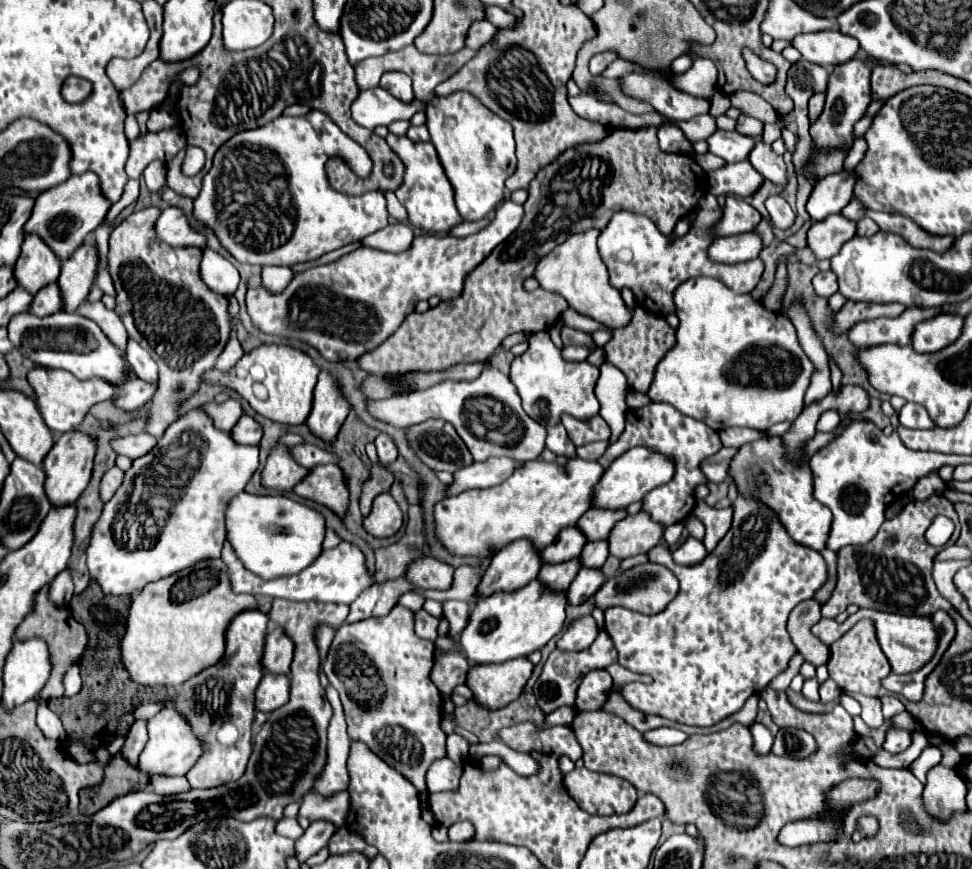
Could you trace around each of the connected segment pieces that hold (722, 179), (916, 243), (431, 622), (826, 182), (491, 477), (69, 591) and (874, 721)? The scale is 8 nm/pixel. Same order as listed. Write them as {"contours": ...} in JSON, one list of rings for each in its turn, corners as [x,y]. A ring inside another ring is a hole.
{"contours":[[[[741,161],[711,171],[707,175],[707,181],[709,181],[709,191],[715,195],[751,197],[761,189],[765,179],[761,177],[759,171],[755,171],[755,167],[749,161]]],[[[869,209],[865,211],[865,215],[871,217],[883,231],[897,233],[907,243],[911,243],[913,247],[919,247],[919,249],[931,249],[935,253],[945,253],[955,241],[955,237],[937,237],[937,235],[923,233],[923,229],[919,229],[909,217],[903,217],[903,215],[875,213],[875,211],[869,211]]],[[[417,611],[415,613],[415,633],[421,637],[421,639],[429,639],[429,641],[435,641],[437,639],[437,619],[433,615],[429,615],[427,611]]],[[[835,173],[831,177],[823,177],[815,187],[807,201],[807,213],[813,221],[823,221],[829,215],[841,213],[841,209],[853,199],[853,173]]],[[[491,457],[483,463],[467,465],[467,467],[453,473],[453,483],[447,485],[445,493],[447,495],[459,495],[465,489],[497,485],[499,481],[505,481],[511,475],[511,469],[515,469],[519,465],[521,465],[519,461],[511,461],[509,457],[501,457],[501,459]]],[[[67,571],[59,573],[51,585],[49,585],[49,599],[53,601],[53,605],[57,607],[69,607],[69,601],[73,597],[73,585],[71,585],[71,577]]],[[[845,693],[860,703],[862,707],[860,716],[870,728],[877,729],[884,723],[880,699],[868,697],[859,693]]]]}

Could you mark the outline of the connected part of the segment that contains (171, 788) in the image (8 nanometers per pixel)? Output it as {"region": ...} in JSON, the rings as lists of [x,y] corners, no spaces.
{"region":[[[155,777],[155,781],[151,781],[151,787],[159,795],[175,795],[191,789],[185,777]]]}

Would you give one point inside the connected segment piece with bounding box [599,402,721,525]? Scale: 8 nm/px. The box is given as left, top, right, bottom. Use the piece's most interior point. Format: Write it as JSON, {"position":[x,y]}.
{"position":[658,426]}

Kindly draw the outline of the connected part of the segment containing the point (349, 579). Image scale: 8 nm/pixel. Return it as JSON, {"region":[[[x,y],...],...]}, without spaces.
{"region":[[[341,541],[333,549],[325,549],[303,573],[297,573],[295,577],[283,577],[283,581],[259,581],[253,573],[247,573],[243,565],[239,565],[235,553],[231,553],[231,547],[225,543],[223,547],[223,563],[229,573],[231,589],[235,593],[251,593],[251,595],[267,595],[275,599],[287,599],[287,601],[321,601],[321,603],[343,603],[351,605],[367,587],[375,583],[373,573],[369,573],[365,565],[365,553],[347,541]]]}

